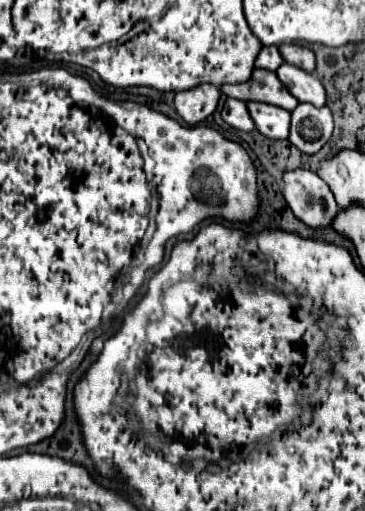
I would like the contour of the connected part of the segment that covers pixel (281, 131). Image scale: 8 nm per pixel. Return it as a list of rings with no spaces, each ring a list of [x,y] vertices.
[[[247,102],[249,114],[257,126],[257,130],[273,140],[283,140],[289,136],[289,112],[279,108],[279,106],[271,106],[271,104],[263,104],[263,102]]]

